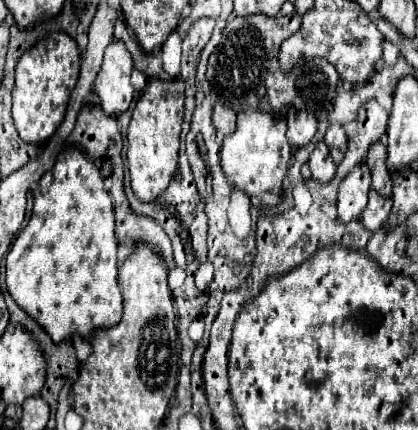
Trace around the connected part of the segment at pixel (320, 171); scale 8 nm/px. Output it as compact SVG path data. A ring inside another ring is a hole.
M320 140L316 144L316 148L312 150L310 154L310 170L312 170L312 176L314 180L318 182L330 182L334 178L334 172L336 172L336 164L328 152L328 146L324 140Z

